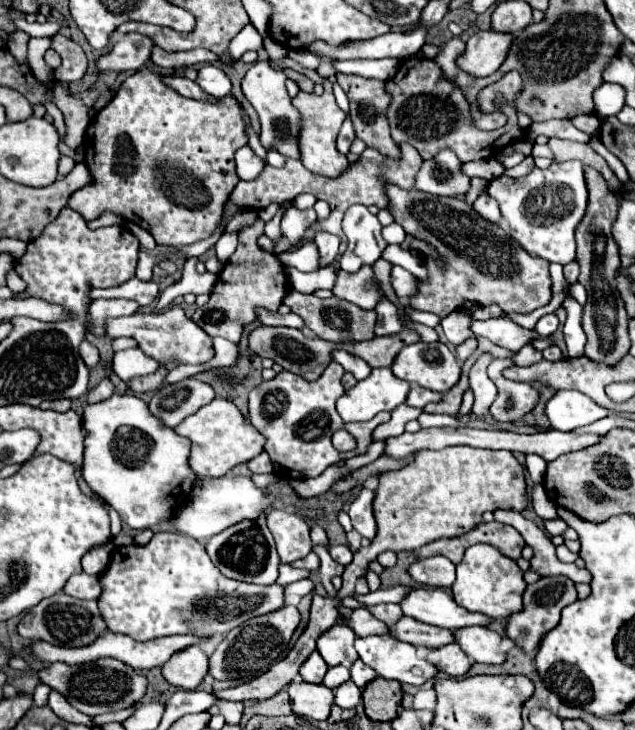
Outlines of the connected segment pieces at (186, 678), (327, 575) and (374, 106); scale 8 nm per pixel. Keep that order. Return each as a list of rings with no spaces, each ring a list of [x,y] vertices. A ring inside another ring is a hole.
[[[196,644],[188,646],[178,654],[172,654],[170,660],[162,666],[162,676],[172,686],[182,690],[196,690],[206,672],[208,672],[208,656]]]
[[[314,544],[314,546],[312,546],[312,552],[316,552],[318,558],[320,558],[318,574],[320,574],[320,578],[322,578],[324,588],[328,590],[328,594],[336,594],[336,590],[334,590],[334,586],[332,586],[330,580],[332,580],[334,576],[340,576],[342,570],[344,570],[344,566],[338,564],[338,562],[334,562],[334,558],[330,556],[330,552],[328,552],[328,548],[326,548],[324,544]]]
[[[340,72],[336,74],[336,82],[342,86],[342,90],[346,92],[348,100],[350,100],[350,116],[352,116],[352,122],[354,122],[356,136],[360,140],[364,140],[364,144],[368,148],[378,150],[386,158],[398,160],[400,158],[400,148],[392,142],[390,128],[388,128],[388,122],[386,122],[386,116],[384,116],[386,106],[390,102],[390,96],[384,90],[384,82],[368,80],[368,78],[362,78],[362,76],[348,76],[348,74],[340,74]]]

